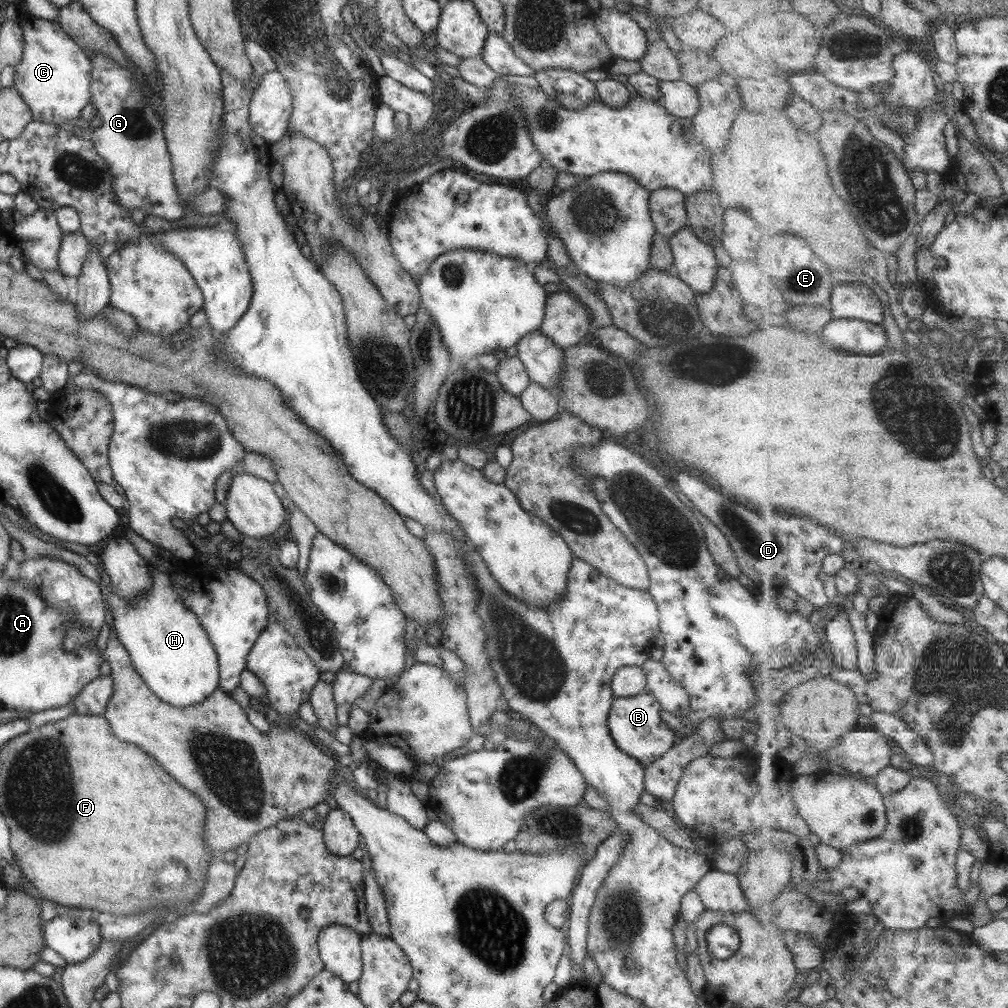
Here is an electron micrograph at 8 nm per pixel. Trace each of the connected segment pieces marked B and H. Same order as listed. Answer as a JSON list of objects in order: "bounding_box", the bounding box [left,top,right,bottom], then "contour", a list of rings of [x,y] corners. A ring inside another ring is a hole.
[{"bounding_box":[606,692,677,769],"contour":[[[647,692],[630,697],[615,698],[608,710],[606,721],[610,732],[609,736],[621,753],[637,761],[637,764],[640,764],[643,769],[661,758],[661,755],[677,742],[673,732],[668,729],[660,717],[661,713],[659,702]]]},{"bounding_box":[98,562,219,707],"contour":[[[147,562],[147,565],[150,576],[149,586],[133,602],[125,604],[111,589],[106,579],[98,584],[108,606],[108,622],[112,634],[116,635],[119,644],[126,650],[135,672],[157,698],[171,706],[184,707],[197,704],[218,686],[219,665],[215,649],[197,616],[193,616],[193,612],[185,608],[180,594],[173,588],[172,578],[168,577],[167,573],[161,574],[154,563]]]}]

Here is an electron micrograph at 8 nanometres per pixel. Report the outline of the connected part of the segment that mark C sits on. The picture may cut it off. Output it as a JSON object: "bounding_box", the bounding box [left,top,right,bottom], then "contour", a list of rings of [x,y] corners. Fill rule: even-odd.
{"bounding_box":[12,11,91,127],"contour":[[[20,11],[18,26],[23,36],[23,51],[21,61],[14,66],[12,87],[19,93],[21,100],[31,113],[32,120],[60,127],[67,120],[79,118],[81,109],[90,102],[89,83],[91,82],[90,64],[88,57],[81,51],[80,46],[69,37],[57,22],[30,17]]]}

